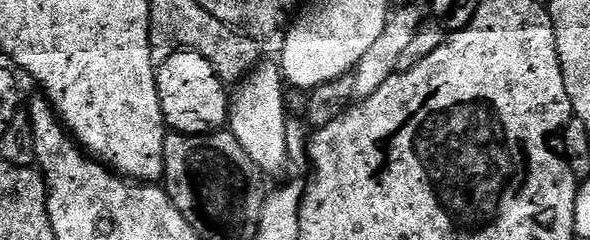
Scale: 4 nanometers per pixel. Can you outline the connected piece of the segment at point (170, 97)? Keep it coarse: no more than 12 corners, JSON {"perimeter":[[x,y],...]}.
{"perimeter":[[200,53],[157,64],[171,132],[208,135],[230,118],[227,84]]}

